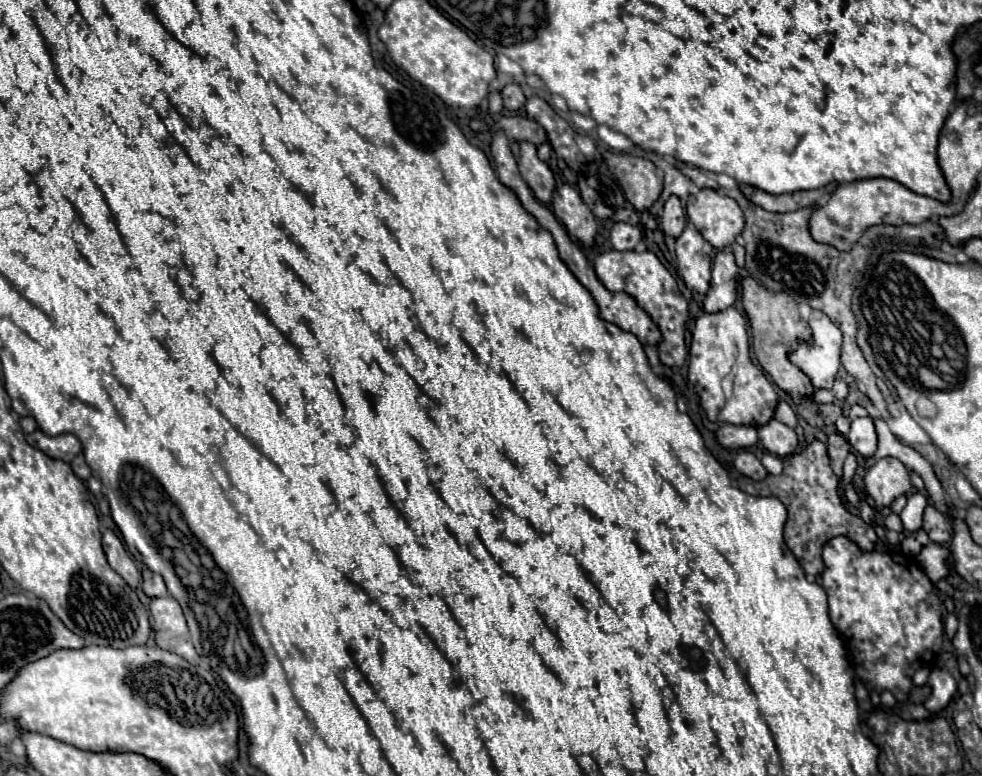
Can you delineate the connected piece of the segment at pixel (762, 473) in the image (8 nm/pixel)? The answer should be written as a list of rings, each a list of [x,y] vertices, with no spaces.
[[[739,451],[735,457],[735,469],[743,475],[747,475],[753,481],[763,481],[767,477],[767,469],[761,465],[761,461],[749,453],[749,451]]]

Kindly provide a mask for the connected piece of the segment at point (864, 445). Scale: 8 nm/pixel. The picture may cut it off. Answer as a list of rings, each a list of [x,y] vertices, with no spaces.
[[[859,417],[851,423],[851,431],[847,435],[849,445],[863,457],[873,457],[877,451],[877,433],[871,417]]]

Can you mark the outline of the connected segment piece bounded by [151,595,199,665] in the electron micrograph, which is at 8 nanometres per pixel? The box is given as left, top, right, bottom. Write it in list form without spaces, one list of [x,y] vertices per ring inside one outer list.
[[[169,595],[151,599],[151,617],[157,645],[165,651],[181,655],[189,663],[199,665],[199,655],[191,643],[179,603]]]

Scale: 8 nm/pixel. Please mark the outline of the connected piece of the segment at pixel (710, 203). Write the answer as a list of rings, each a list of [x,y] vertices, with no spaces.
[[[699,189],[699,193],[687,199],[687,217],[699,229],[699,233],[717,249],[725,249],[735,243],[735,237],[743,231],[743,211],[735,199],[721,195],[715,189]]]

